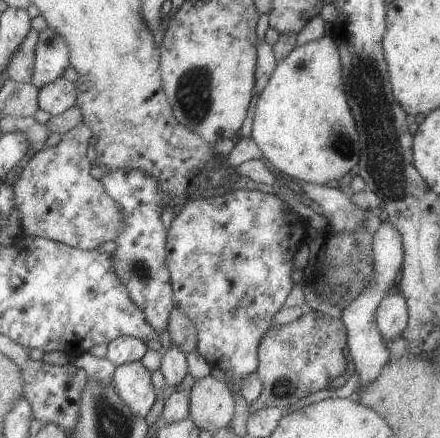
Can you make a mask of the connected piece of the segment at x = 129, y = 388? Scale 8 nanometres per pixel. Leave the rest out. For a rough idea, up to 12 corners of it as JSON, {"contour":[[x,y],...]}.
{"contour":[[140,361],[115,366],[113,387],[144,419],[159,393]]}

